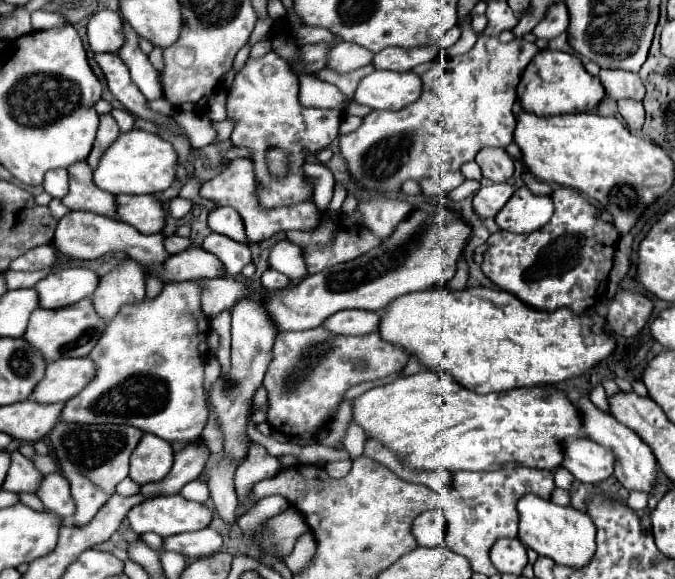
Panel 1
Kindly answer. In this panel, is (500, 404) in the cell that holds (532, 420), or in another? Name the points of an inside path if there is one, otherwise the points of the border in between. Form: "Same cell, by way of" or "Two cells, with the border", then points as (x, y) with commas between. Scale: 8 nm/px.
Same cell, by way of (520, 417), (504, 402)

